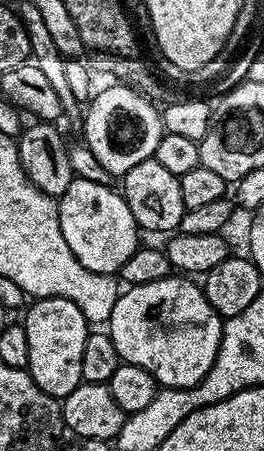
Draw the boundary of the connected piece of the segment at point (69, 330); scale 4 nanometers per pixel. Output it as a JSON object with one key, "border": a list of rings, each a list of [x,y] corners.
{"border":[[[37,299],[34,307],[30,306],[24,312],[23,326],[27,333],[27,353],[29,354],[28,372],[43,389],[43,393],[53,396],[60,401],[82,383],[83,373],[83,345],[87,341],[91,330],[90,324],[85,322],[83,313],[75,301],[66,299]]]}

